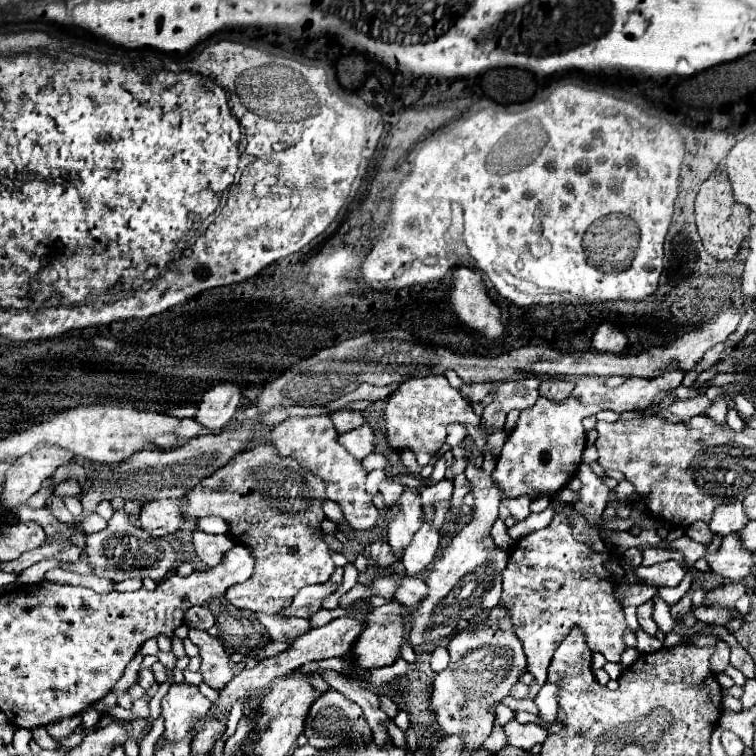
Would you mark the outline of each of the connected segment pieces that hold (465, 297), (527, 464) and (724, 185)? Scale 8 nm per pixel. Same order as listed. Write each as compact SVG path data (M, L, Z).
M459 267L453 273L451 303L461 323L479 331L483 337L499 339L503 335L505 325L501 323L501 311L489 299L483 279L475 279L475 271L469 267Z
M669 371L655 379L643 377L627 377L627 381L617 389L607 389L601 377L581 377L575 385L575 391L563 403L553 403L545 397L539 397L537 405L523 409L517 421L517 427L511 431L509 439L503 445L497 467L493 471L493 479L503 491L505 499L513 499L519 495L551 495L549 491L563 489L577 467L581 465L581 453L587 445L585 429L581 421L585 417L597 415L599 411L631 411L645 409L653 403L655 395L661 391L669 391L681 385L683 373Z
M715 173L701 185L695 199L695 215L697 215L697 231L701 235L701 243L707 249L707 253L711 253L717 259L733 259L749 233L751 219L737 219L737 215L739 217L749 215L749 209L733 199L731 185L725 175Z

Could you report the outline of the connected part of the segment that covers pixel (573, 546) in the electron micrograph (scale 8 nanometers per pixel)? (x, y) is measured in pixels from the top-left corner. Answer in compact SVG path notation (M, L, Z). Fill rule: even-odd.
M563 503L563 509L557 511L549 527L519 539L503 573L501 605L509 611L513 631L523 643L527 671L537 679L529 687L531 699L547 681L549 661L571 627L581 627L591 651L605 655L607 661L619 663L627 649L623 641L627 631L623 605L615 599L613 573L607 569L611 555L607 551L597 553L589 543L573 537L573 527L565 513L573 507L575 503Z

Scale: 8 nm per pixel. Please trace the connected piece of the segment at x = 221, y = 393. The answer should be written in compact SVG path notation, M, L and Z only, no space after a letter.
M229 381L219 383L203 395L195 421L201 423L207 431L219 433L235 415L239 403L241 403L241 385Z

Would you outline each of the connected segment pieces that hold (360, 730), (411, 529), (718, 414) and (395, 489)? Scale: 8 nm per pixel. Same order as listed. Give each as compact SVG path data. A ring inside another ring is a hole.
M329 689L313 703L313 707L309 709L309 715L305 719L303 733L309 739L309 745L315 749L333 749L333 747L341 745L341 741L345 741L345 739L361 741L363 745L369 745L369 741L371 741L371 729L363 717L361 707L357 703L353 703L351 699L347 699L345 695L337 693L335 689Z
M405 489L401 495L401 511L389 523L389 529L387 529L389 545L391 545L391 549L399 561L403 559L405 549L413 541L413 535L421 527L421 521L423 521L421 513L423 510L420 493L417 493L415 489Z
M721 399L721 401L715 401L715 403L711 405L711 409L709 409L709 413L707 413L707 415L709 415L713 421L717 421L717 423L721 423L721 425L723 425L723 423L725 423L727 409L729 409L729 407L727 407L727 403Z
M391 475L381 482L379 491L383 494L387 508L392 507L396 503L403 489L404 486L395 482Z

